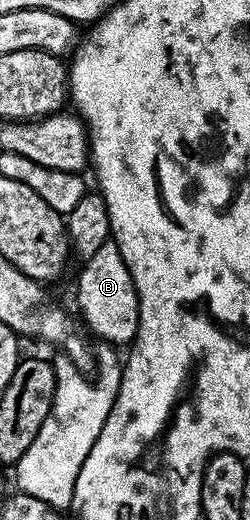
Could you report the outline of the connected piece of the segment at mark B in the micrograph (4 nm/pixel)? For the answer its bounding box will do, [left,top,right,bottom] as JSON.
[77,238,139,345]

